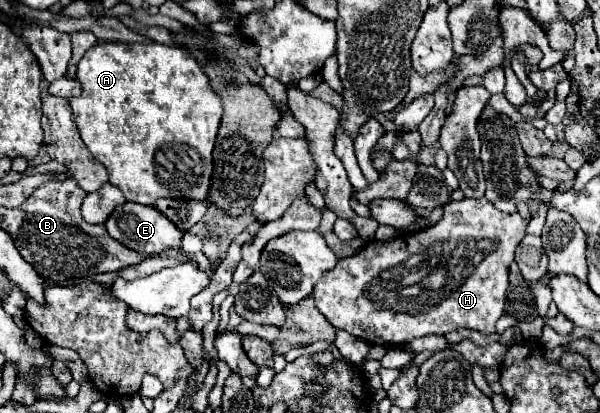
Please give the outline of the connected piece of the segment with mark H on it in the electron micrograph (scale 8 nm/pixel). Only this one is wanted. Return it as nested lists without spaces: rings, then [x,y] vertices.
[[[486,197],[450,201],[442,211],[442,219],[432,227],[392,241],[370,241],[360,253],[340,259],[338,265],[326,271],[320,283],[316,283],[314,299],[318,311],[336,329],[344,329],[382,347],[398,347],[424,335],[446,335],[458,327],[494,333],[494,325],[504,313],[508,267],[514,261],[518,243],[526,235],[526,221],[518,213],[506,215],[498,211]]]

